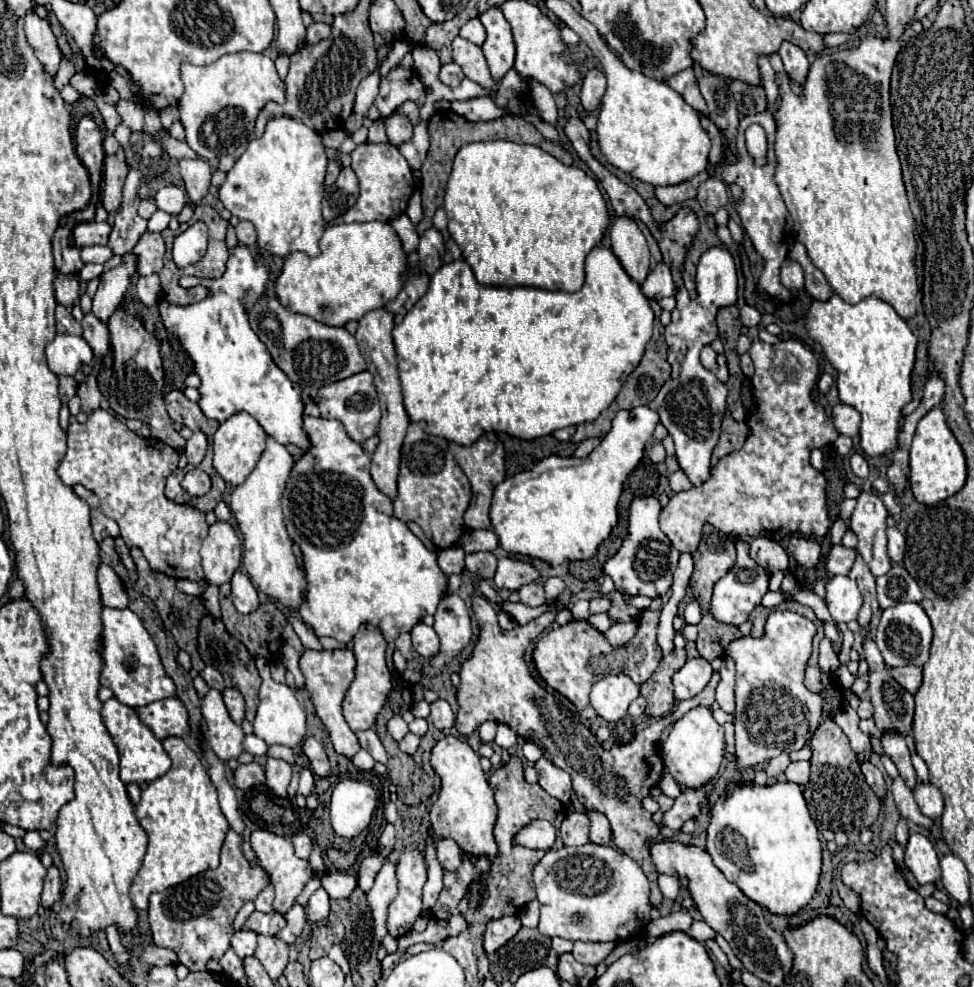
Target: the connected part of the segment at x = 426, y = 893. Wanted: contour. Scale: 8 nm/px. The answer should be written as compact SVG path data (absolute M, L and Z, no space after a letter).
M427 838L427 848L425 848L425 860L427 860L427 884L423 888L423 908L431 910L433 904L437 902L441 890L443 890L443 870L435 858L435 850L433 850L433 840Z

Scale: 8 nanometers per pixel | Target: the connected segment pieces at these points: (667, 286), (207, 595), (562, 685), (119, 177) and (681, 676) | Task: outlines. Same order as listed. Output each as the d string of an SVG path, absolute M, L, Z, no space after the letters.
M657 264L655 270L649 272L645 284L641 286L643 294L647 298L665 298L665 296L673 296L675 294L675 284L673 284L673 278L671 278L671 272L669 272L669 266L667 264Z
M209 584L207 590L203 592L203 604L207 608L207 612L211 614L213 620L221 620L221 612L219 612L219 586Z
M645 610L639 616L639 630L635 634L635 638L631 642L627 642L627 646L623 648L613 648L605 636L593 628L587 620L571 620L565 626L557 626L553 630L549 630L547 634L543 634L537 642L537 648L533 652L533 660L535 666L541 674L541 678L555 688L559 694L567 696L575 708L579 710L579 714L583 718L597 718L593 706L589 704L589 690L591 686L609 676L609 674L627 674L631 676L631 680L635 684L643 684L657 668L659 660L661 660L661 650L657 646L657 626L659 626L659 612L651 612Z
M115 154L105 158L105 168L103 168L103 206L107 212L113 212L121 206L121 194L123 194L123 184L127 178L129 166L123 160L117 160Z
M705 658L687 660L685 666L675 672L673 686L675 686L675 700L689 700L697 696L713 676L713 668Z

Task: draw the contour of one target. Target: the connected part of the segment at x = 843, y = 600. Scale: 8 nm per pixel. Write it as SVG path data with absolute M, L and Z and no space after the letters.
M833 576L827 582L827 608L837 624L857 620L861 604L859 588L847 576Z

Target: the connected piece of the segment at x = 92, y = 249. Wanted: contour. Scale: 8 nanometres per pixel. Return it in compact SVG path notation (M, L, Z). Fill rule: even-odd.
M85 246L85 248L81 248L81 260L83 262L105 264L109 258L113 258L113 252L109 246Z

